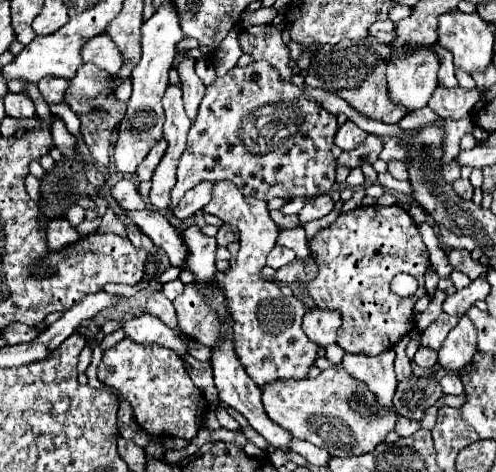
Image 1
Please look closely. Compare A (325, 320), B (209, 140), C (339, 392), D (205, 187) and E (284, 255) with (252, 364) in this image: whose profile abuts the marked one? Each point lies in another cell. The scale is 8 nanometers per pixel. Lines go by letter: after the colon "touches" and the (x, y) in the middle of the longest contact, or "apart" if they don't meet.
A: touches (306, 333)
B: touches (241, 189)
C: touches (283, 379)
D: touches (211, 196)
E: touches (268, 253)

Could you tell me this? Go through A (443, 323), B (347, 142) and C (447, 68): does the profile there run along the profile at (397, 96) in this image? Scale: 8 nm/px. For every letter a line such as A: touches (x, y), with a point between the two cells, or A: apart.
A: apart
B: apart
C: touches (439, 65)

